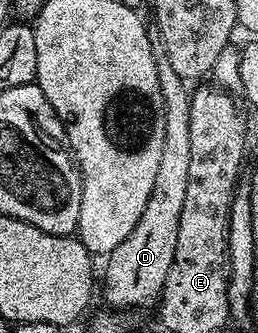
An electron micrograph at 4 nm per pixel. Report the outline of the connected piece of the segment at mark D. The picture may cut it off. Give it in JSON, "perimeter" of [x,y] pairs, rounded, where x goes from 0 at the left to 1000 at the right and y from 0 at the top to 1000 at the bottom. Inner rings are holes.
{"perimeter":[[[597,81],[578,90],[589,165],[605,177],[605,225],[620,237],[620,285],[636,285],[636,444],[620,502],[605,514],[605,550],[589,550],[589,586],[574,586],[574,610],[558,610],[558,640],[512,700],[465,742],[450,742],[407,775],[411,835],[391,835],[388,880],[411,889],[430,931],[519,928],[531,916],[566,916],[624,883],[636,850],[651,838],[651,814],[667,802],[667,778],[682,766],[682,706],[698,694],[698,634],[713,622],[713,583],[729,565],[729,502],[744,480],[744,321],[736,318],[740,258],[682,213],[667,213],[667,189],[651,189],[651,165],[636,153],[636,129],[620,117],[620,93]]]}

